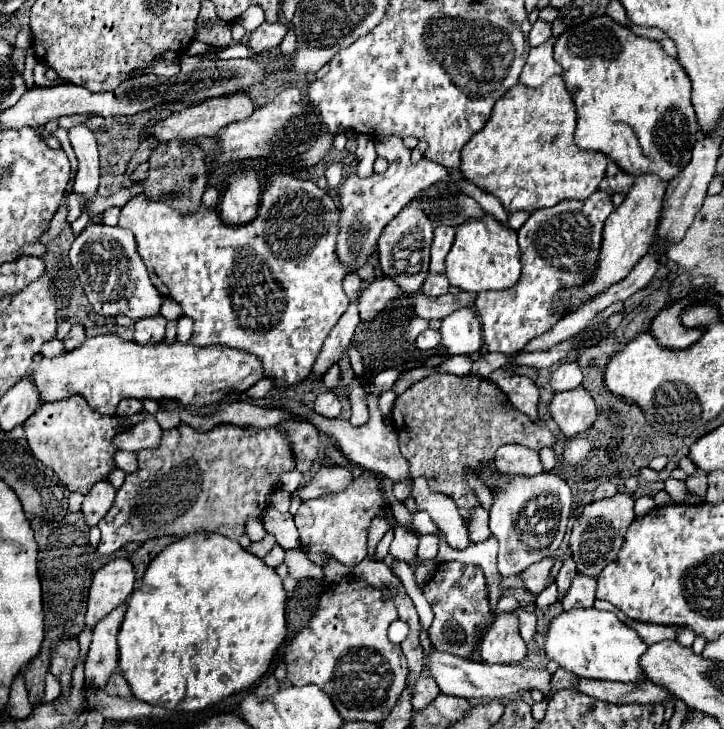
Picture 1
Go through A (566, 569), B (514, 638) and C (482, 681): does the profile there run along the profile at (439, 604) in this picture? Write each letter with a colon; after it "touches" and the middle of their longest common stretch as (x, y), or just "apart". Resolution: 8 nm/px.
A: apart
B: touches (479, 640)
C: touches (450, 652)

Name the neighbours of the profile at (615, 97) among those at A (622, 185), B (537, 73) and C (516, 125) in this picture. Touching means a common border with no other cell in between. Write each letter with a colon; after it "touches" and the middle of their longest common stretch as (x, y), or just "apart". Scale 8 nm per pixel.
A: touches (620, 167)
B: touches (554, 57)
C: touches (576, 122)

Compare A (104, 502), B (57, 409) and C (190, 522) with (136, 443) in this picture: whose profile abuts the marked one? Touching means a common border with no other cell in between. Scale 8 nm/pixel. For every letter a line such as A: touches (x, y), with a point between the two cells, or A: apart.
A: apart
B: touches (115, 435)
C: touches (151, 448)

